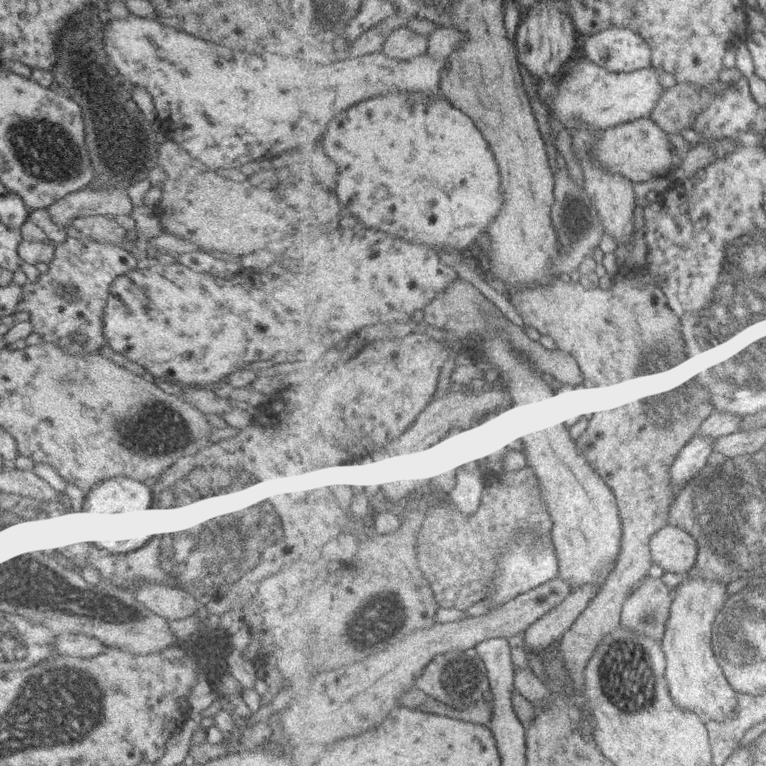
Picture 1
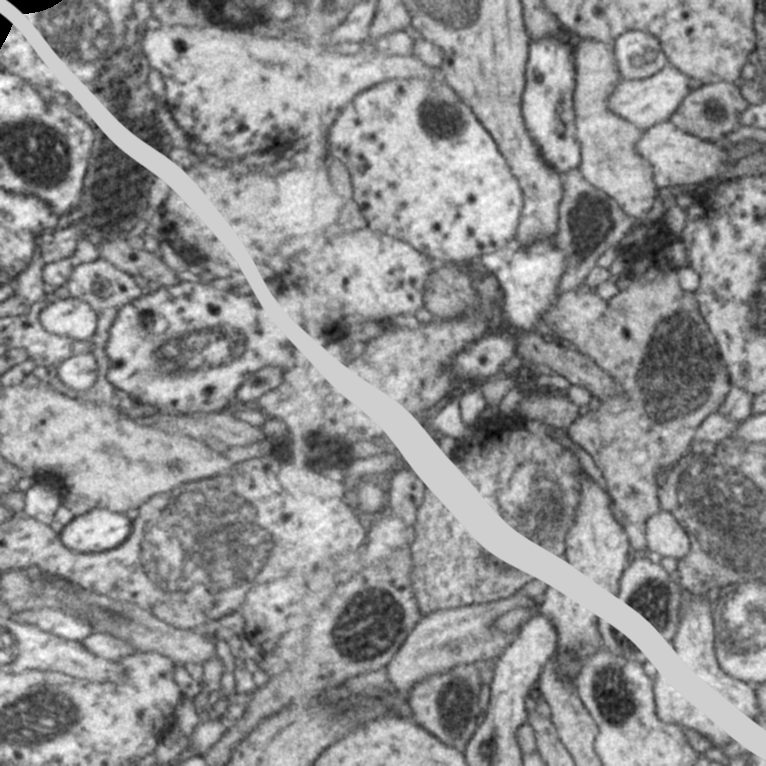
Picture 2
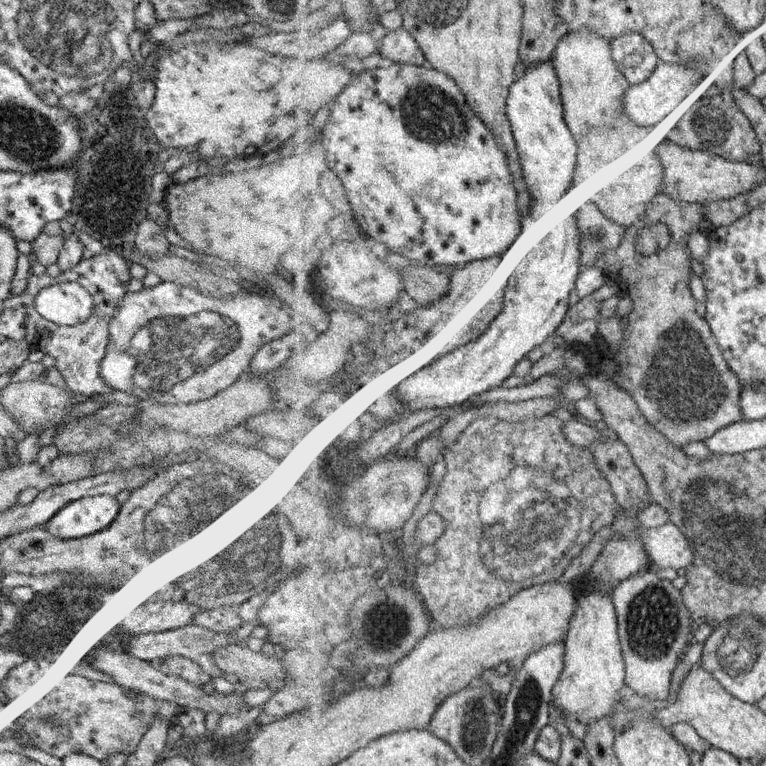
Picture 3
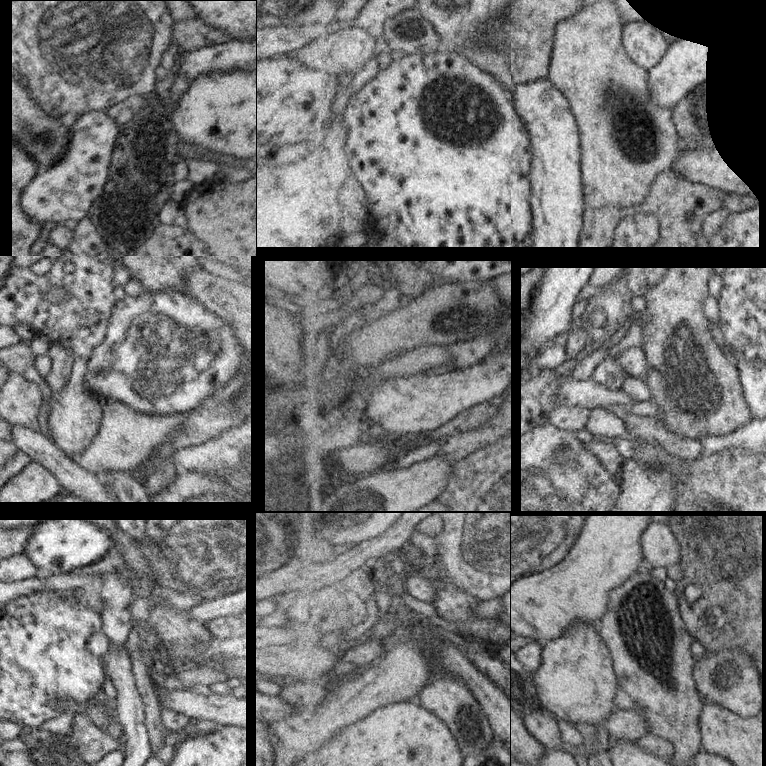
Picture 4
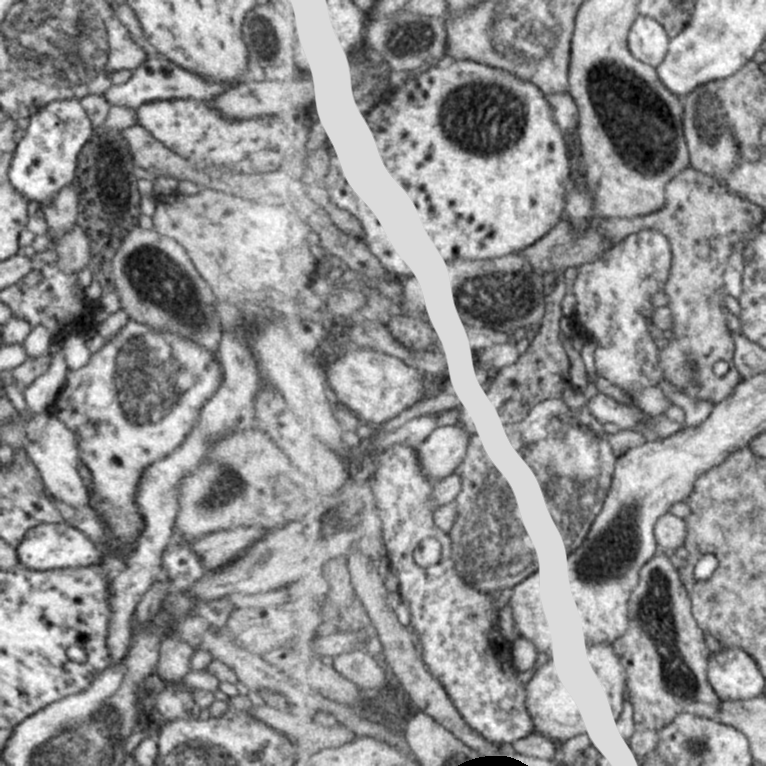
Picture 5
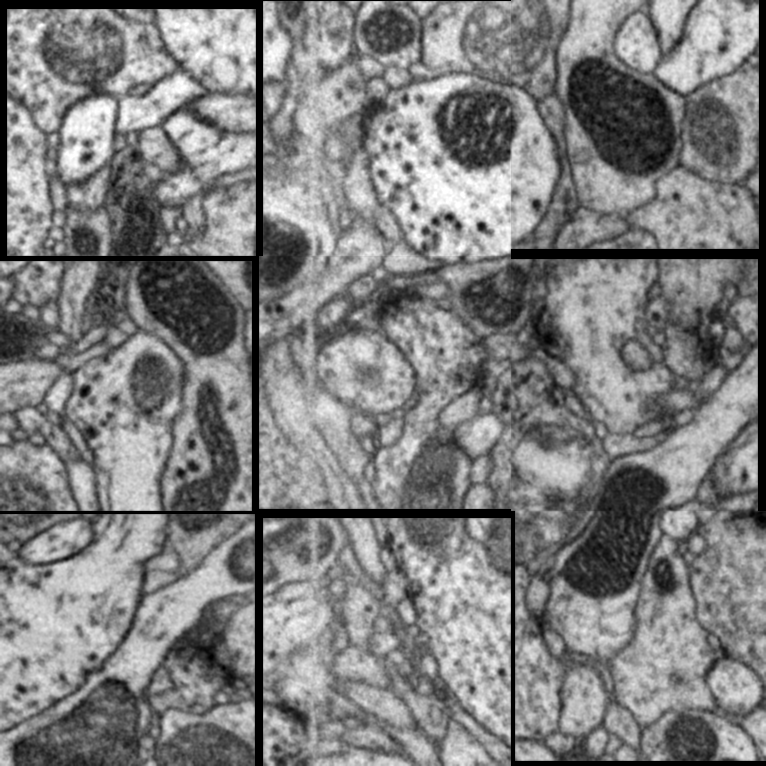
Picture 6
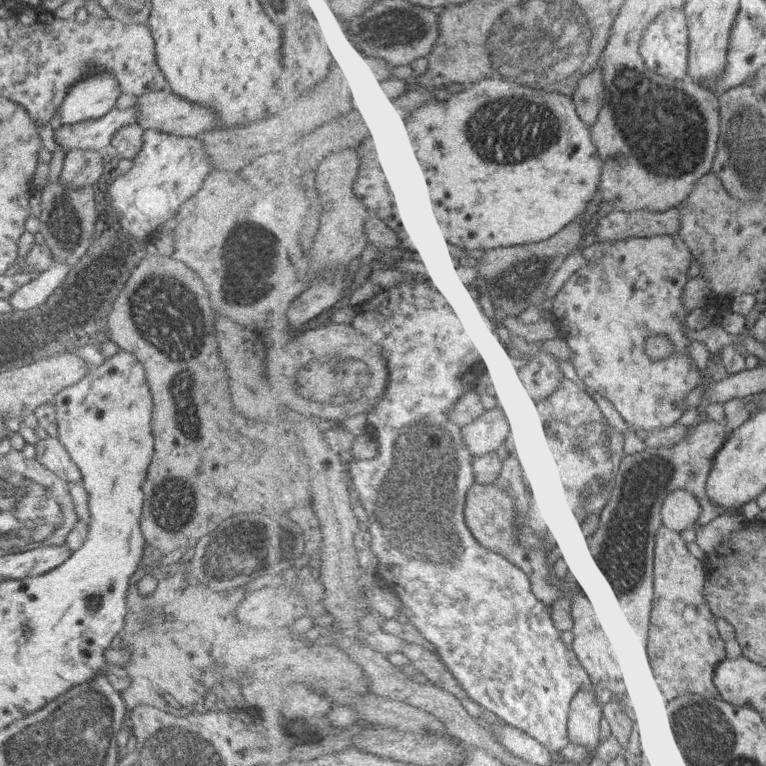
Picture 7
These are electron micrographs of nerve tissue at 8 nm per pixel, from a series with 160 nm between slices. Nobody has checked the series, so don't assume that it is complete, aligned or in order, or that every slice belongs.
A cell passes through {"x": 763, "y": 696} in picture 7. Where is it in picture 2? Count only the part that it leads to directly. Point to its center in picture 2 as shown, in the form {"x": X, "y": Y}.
{"x": 755, "y": 637}

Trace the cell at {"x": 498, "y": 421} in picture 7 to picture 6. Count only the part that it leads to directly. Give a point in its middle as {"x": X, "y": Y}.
{"x": 478, "y": 436}

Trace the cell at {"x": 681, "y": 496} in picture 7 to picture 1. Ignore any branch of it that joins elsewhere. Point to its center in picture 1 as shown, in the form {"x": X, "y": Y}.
{"x": 676, "y": 549}

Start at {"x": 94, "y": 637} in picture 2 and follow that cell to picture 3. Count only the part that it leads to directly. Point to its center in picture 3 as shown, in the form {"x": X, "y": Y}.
{"x": 197, "y": 644}

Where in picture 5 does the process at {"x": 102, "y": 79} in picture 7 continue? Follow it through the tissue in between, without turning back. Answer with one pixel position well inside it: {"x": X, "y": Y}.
{"x": 44, "y": 161}

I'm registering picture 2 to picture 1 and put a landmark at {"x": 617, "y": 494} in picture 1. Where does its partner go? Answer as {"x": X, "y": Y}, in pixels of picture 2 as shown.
{"x": 616, "y": 480}

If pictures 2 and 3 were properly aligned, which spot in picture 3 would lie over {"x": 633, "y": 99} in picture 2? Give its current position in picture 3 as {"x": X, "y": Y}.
{"x": 623, "y": 102}

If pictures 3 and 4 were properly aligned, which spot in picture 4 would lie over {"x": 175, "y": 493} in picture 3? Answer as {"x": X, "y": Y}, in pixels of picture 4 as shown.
{"x": 177, "y": 496}

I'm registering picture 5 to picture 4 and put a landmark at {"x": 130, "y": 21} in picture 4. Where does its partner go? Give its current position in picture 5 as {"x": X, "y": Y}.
{"x": 88, "y": 20}

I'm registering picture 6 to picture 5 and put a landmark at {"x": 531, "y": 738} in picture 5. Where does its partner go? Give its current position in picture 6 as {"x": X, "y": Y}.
{"x": 550, "y": 727}

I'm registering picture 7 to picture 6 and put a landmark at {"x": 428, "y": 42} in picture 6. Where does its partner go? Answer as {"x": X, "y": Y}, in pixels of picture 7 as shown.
{"x": 444, "y": 46}

